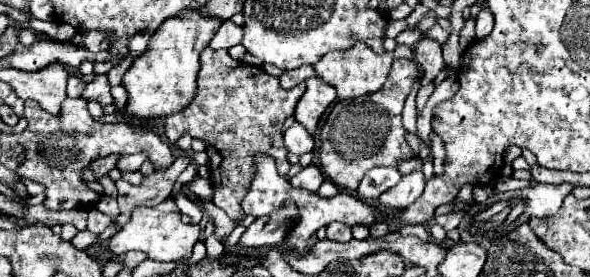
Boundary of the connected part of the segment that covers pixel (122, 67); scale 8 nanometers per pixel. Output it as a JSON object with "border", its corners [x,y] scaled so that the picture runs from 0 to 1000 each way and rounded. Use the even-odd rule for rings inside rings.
{"border":[[[212,202],[212,209],[208,209],[202,231],[198,231],[198,238],[192,238],[192,245],[185,253],[181,282],[185,282],[188,310],[198,310],[198,303],[205,303],[205,282],[208,282],[208,267],[219,253],[222,224],[225,224],[225,217],[219,217],[219,202]]]}

